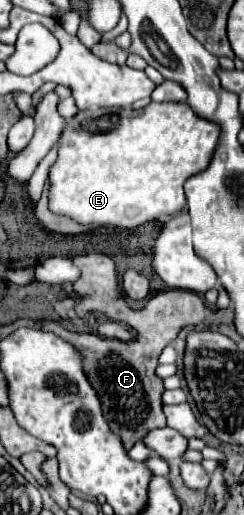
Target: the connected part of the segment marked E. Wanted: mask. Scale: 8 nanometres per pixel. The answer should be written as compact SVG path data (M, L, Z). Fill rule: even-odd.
M149 103L147 107L139 109L139 111L131 111L131 109L119 109L119 107L95 107L95 109L85 109L79 111L79 115L67 123L67 129L63 131L63 137L59 139L59 157L55 161L55 165L49 171L49 179L51 179L51 191L49 191L49 209L53 213L63 213L67 217L73 217L79 223L95 223L95 225L115 225L115 227L125 227L125 229L133 229L139 227L147 221L155 221L161 215L175 215L185 207L185 195L183 195L183 183L201 173L203 169L207 169L213 151L217 147L221 135L221 127L215 125L209 119L203 119L199 115L193 113L193 109L187 103Z

